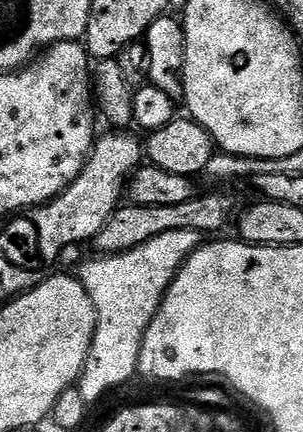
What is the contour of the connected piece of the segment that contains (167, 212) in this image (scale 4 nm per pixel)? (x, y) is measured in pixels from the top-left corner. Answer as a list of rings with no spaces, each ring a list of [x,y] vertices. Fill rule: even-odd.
[[[203,194],[185,200],[185,204],[161,204],[160,206],[120,205],[115,215],[101,228],[101,232],[93,239],[100,255],[124,254],[145,240],[153,240],[153,236],[161,236],[165,232],[178,232],[181,228],[197,232],[200,236],[215,236],[218,230],[232,225],[236,217],[235,198],[231,194]],[[232,217],[232,218],[231,218]],[[211,234],[211,235],[207,235]]]

